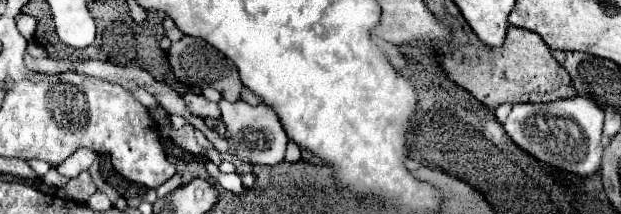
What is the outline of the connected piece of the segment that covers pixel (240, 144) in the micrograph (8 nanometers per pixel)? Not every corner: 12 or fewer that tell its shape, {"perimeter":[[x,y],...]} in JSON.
{"perimeter":[[219,101],[245,163],[277,165],[287,133],[271,107]]}

